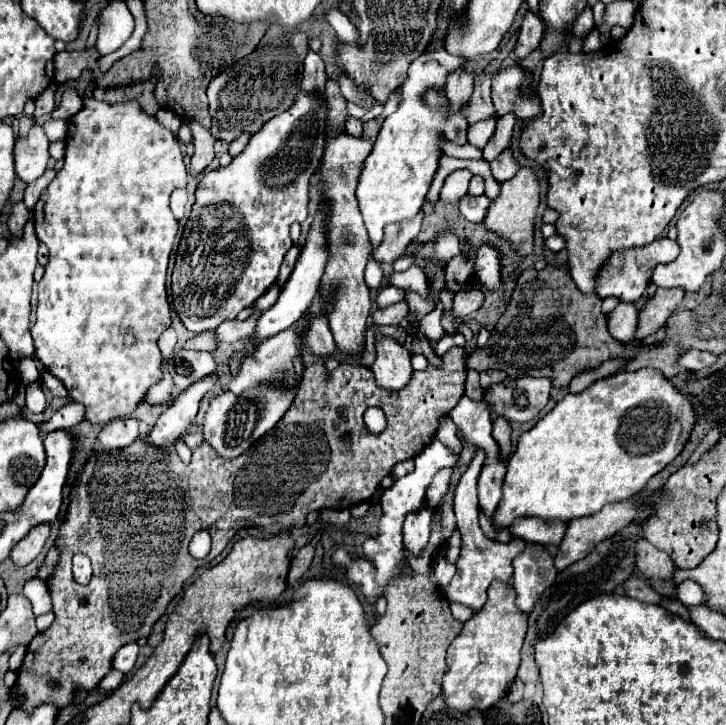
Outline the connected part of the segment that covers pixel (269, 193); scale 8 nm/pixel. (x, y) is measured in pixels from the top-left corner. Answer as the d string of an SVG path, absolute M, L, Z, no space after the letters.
M301 91L293 107L267 121L251 137L243 153L233 157L227 167L209 171L199 181L195 191L197 199L185 223L171 275L173 307L187 331L201 333L217 329L223 321L235 319L239 311L251 307L277 281L283 257L293 245L289 225L307 217L309 177L317 171L319 159L323 157L327 113L329 105L325 99Z

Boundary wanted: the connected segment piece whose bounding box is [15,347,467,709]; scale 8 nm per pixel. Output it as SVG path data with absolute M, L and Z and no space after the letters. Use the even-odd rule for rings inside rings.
M453 347L441 359L441 367L429 363L427 369L413 371L411 381L399 391L379 387L373 371L363 365L341 363L337 369L329 371L325 365L313 363L305 369L291 409L237 459L223 459L207 441L193 451L189 465L179 459L175 449L159 449L147 443L147 439L137 439L123 449L93 453L81 475L77 475L65 521L55 539L59 561L51 579L47 579L55 621L27 645L27 655L15 683L15 687L25 693L21 707L31 709L39 703L55 703L65 709L71 705L77 689L93 691L113 669L113 655L125 643L147 637L153 623L165 613L169 601L181 591L183 583L199 567L213 561L241 527L259 527L263 533L273 535L279 529L303 527L309 511L345 509L369 501L383 477L391 475L393 465L413 459L433 441L439 417L447 415L463 397L467 377L463 349ZM369 407L379 407L387 415L387 427L377 435L371 433L363 421L363 413ZM343 437L349 441L345 443ZM81 527L89 529L89 537L79 537ZM201 529L211 535L211 553L205 559L195 559L189 553L189 541ZM75 553L89 555L93 563L93 579L89 585L79 585L73 579L71 557ZM81 597L89 597L89 605L79 605ZM49 679L57 679L59 687L49 687Z

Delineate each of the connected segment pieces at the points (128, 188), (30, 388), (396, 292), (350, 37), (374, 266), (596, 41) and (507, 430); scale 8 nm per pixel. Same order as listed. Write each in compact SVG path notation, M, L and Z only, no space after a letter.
M83 97L83 107L69 119L67 139L65 139L65 165L55 175L55 179L47 185L47 189L41 193L41 199L33 207L33 221L35 221L35 233L37 239L43 241L49 247L49 263L45 267L45 275L39 281L39 303L37 303L37 321L31 327L31 335L35 341L35 359L55 375L69 391L69 397L73 401L79 401L85 405L87 415L85 419L91 423L105 425L111 419L131 415L137 403L141 403L143 395L151 385L155 385L163 377L163 357L157 347L159 335L171 325L171 309L165 293L165 277L167 277L167 265L171 247L177 235L177 219L171 213L169 198L171 191L177 187L185 187L189 179L189 173L183 163L183 153L179 147L177 137L161 127L153 115L147 115L137 101L125 101L125 103L103 103L97 99Z
M39 381L27 383L27 387L25 387L25 399L27 399L27 409L29 411L33 411L33 413L45 411L45 395L43 395L43 389L41 389Z
M383 287L377 291L377 297L375 297L375 303L381 305L381 307L387 307L387 305L393 305L393 303L399 303L405 299L405 291L403 289L397 289L397 287Z
M329 9L327 15L325 15L325 19L327 19L327 23L333 27L335 35L337 35L341 41L345 41L345 43L355 41L355 25L353 25L347 17L343 17L339 9Z
M371 257L369 263L367 263L367 269L365 269L365 281L369 285L369 289L377 291L381 287L381 281L383 281L383 271L381 271L381 265Z
M593 29L585 38L583 52L590 53L598 51L602 47L601 34Z
M495 417L493 421L493 437L499 445L499 457L505 461L511 453L511 425L505 417Z

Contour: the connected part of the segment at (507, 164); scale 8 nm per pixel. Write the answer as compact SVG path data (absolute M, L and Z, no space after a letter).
M503 151L499 157L495 157L495 159L491 161L491 175L493 175L499 183L511 179L517 171L519 171L519 165L517 165L517 161L513 159L511 151Z

